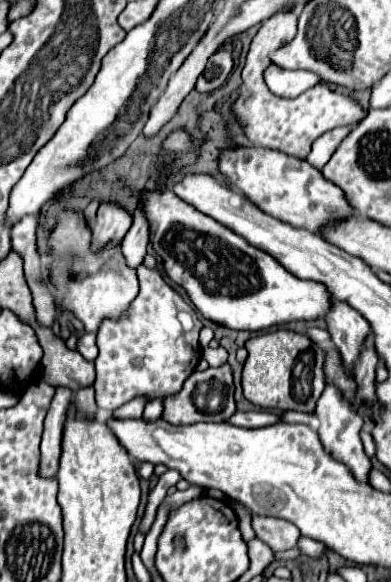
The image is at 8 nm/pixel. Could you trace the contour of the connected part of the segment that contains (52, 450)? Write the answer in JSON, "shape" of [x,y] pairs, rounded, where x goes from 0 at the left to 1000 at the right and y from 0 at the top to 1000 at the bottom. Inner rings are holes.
{"shape":[[[141,663],[141,677],[115,718],[115,742],[105,759],[105,814],[115,821],[136,818],[151,804],[156,787],[156,753],[171,725],[171,708],[187,691],[187,670],[166,663]]]}

